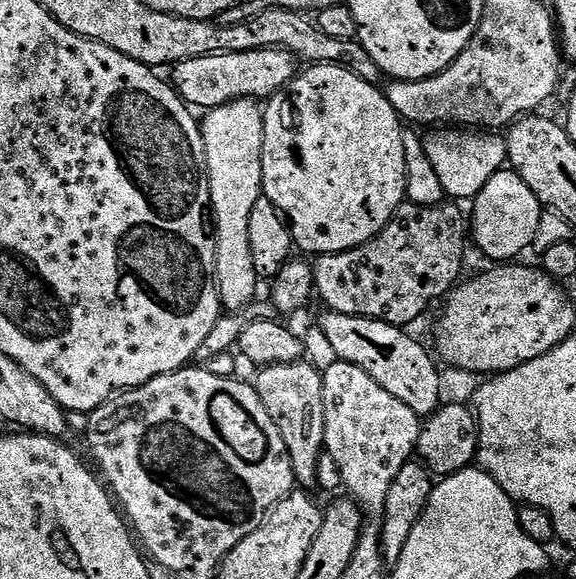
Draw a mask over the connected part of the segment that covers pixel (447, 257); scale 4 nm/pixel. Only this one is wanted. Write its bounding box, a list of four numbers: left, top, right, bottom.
[315,202,467,326]

